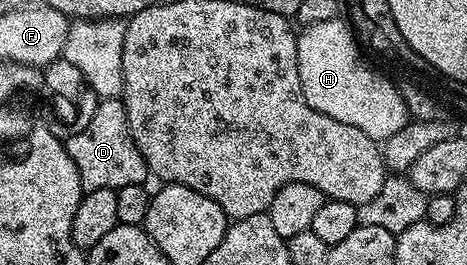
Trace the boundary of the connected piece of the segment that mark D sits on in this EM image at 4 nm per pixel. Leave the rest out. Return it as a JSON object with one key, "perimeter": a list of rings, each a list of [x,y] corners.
{"perimeter":[[[123,98],[100,99],[96,104],[94,117],[90,117],[90,125],[86,125],[86,129],[81,131],[71,132],[67,138],[66,146],[70,153],[70,161],[74,161],[78,169],[81,192],[149,182],[148,166],[142,153],[136,148],[128,128]]]}

